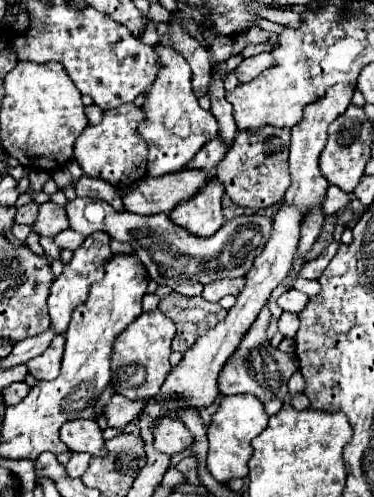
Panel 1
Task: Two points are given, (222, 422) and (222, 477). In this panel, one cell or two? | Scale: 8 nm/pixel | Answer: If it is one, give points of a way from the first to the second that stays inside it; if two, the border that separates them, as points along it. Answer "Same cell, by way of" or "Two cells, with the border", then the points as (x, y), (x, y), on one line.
Same cell, by way of (224, 450)

